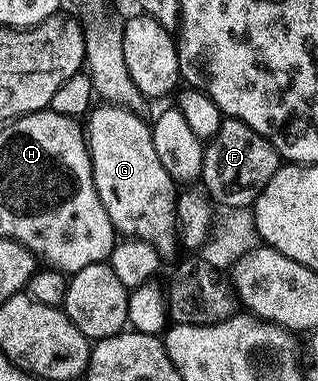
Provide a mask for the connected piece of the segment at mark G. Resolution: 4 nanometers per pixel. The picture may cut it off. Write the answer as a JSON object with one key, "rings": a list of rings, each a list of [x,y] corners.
{"rings":[[[114,103],[99,105],[90,108],[87,114],[87,144],[99,199],[118,234],[132,235],[139,240],[149,241],[157,250],[166,251],[172,247],[173,240],[176,242],[179,237],[177,205],[175,192],[173,193],[175,182],[173,178],[165,176],[163,163],[157,161],[155,143],[152,139],[153,130],[146,124],[147,121],[141,118],[140,112]]]}

